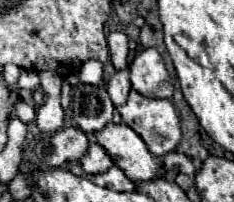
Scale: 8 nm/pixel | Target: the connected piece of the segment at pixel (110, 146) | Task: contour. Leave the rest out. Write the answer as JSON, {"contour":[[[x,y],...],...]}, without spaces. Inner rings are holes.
{"contour":[[[109,123],[95,133],[95,139],[131,181],[151,181],[161,175],[161,161],[151,155],[145,141],[129,125]]]}

